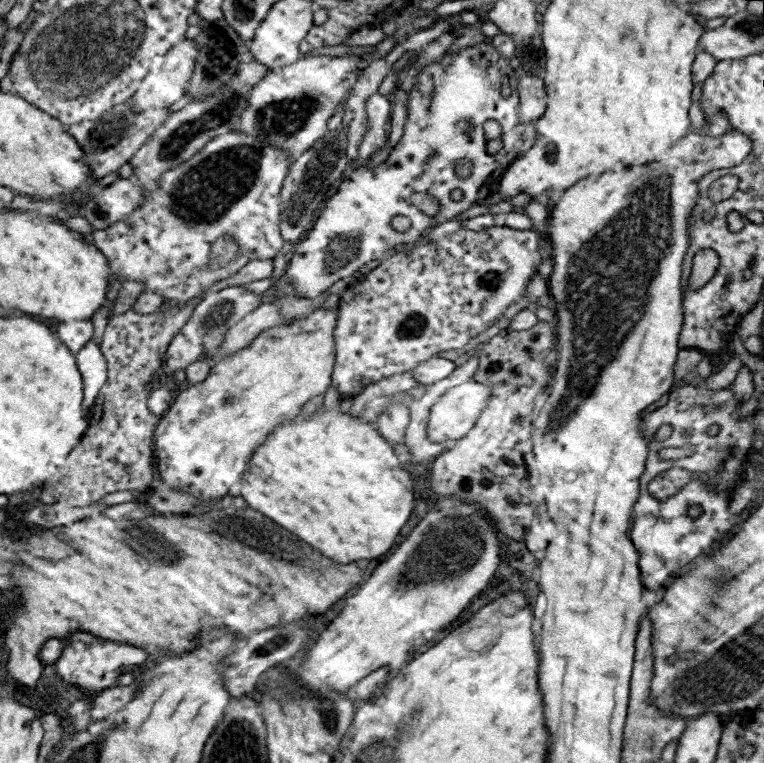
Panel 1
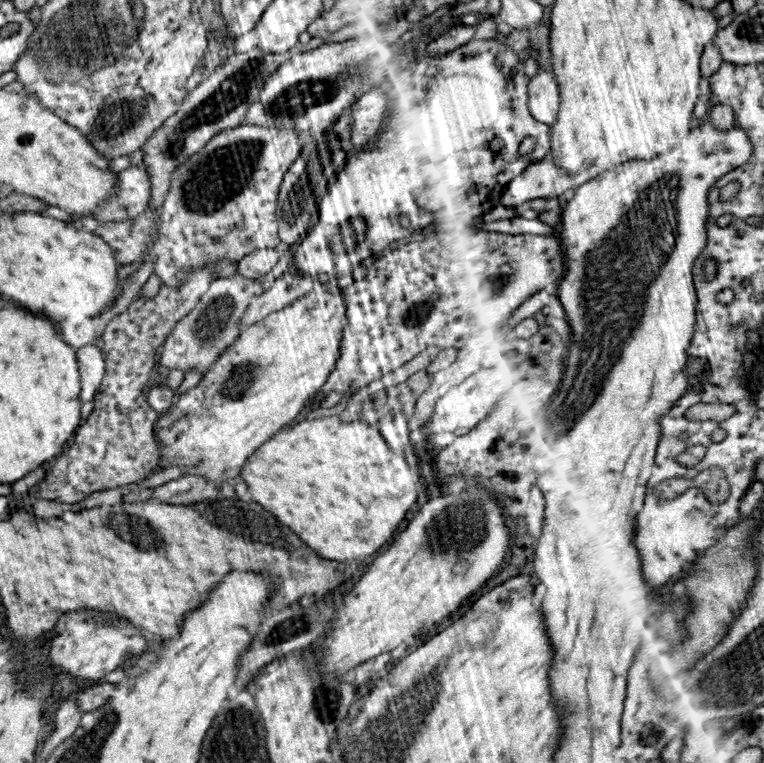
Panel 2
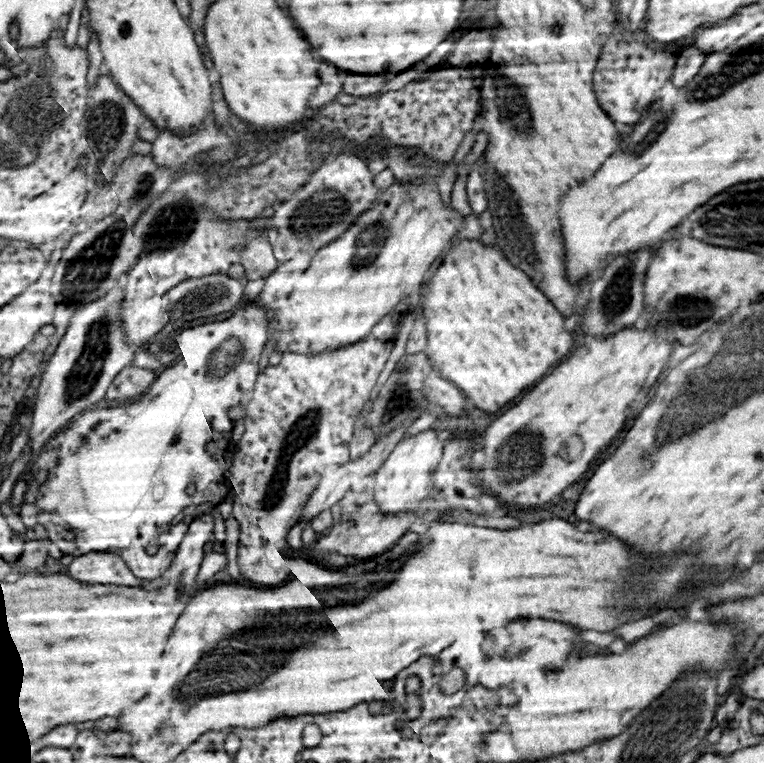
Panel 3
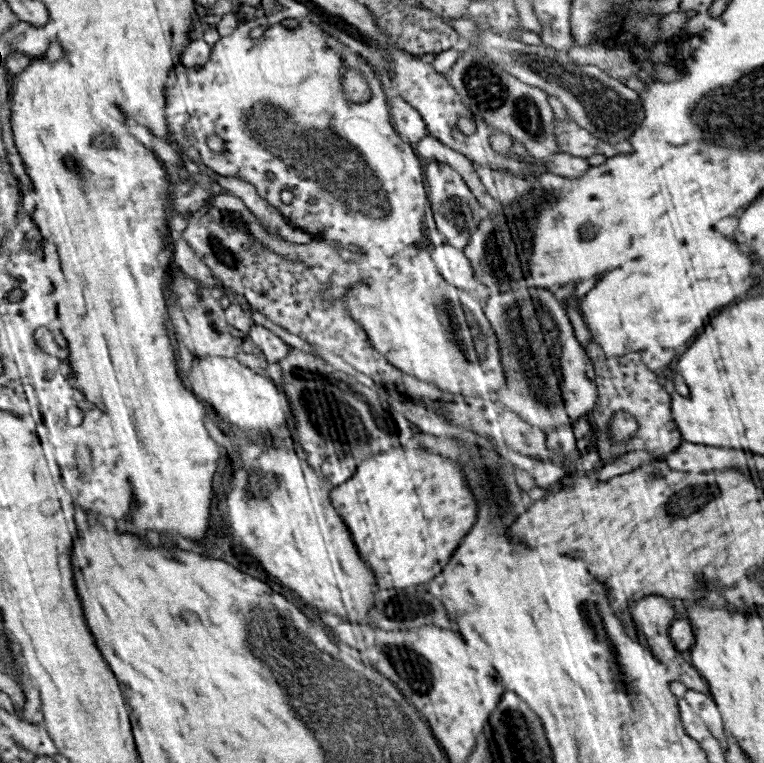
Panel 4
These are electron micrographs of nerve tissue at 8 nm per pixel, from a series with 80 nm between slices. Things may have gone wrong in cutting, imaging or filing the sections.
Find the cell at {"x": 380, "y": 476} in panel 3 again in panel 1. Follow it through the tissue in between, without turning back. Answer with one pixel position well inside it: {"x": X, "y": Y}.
{"x": 454, "y": 413}

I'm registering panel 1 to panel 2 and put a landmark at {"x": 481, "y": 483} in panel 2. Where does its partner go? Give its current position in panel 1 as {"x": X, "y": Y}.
{"x": 484, "y": 489}

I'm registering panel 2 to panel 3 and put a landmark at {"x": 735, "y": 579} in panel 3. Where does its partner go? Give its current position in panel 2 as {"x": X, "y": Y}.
{"x": 599, "y": 726}

